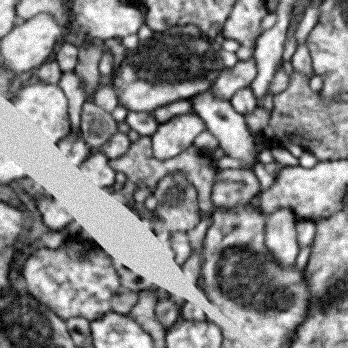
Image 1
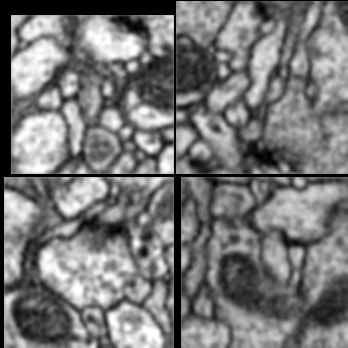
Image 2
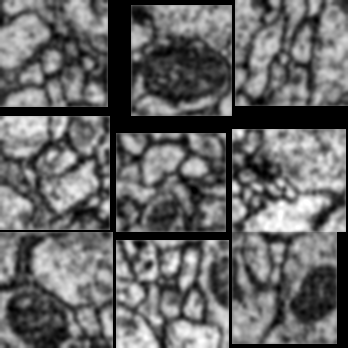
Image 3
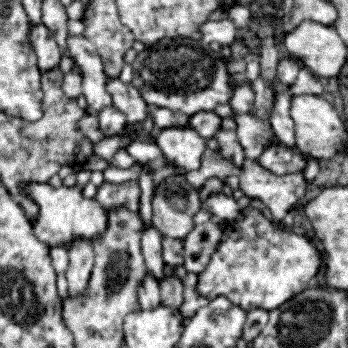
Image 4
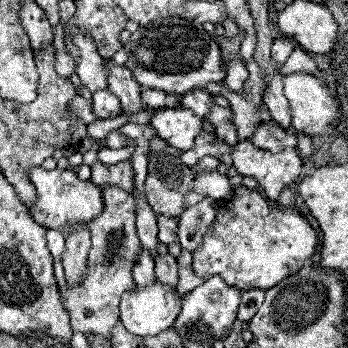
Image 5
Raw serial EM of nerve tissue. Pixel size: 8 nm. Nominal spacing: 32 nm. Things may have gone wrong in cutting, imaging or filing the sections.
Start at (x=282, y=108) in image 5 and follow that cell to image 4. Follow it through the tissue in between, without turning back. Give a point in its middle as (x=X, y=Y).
(x=279, y=119)

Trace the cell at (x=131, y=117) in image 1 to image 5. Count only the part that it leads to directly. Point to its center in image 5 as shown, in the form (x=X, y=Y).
(x=197, y=101)

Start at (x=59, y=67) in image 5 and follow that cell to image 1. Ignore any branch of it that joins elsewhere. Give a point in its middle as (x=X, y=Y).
(x=280, y=81)

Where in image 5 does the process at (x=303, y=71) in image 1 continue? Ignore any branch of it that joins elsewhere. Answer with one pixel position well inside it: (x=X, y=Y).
(x=31, y=18)

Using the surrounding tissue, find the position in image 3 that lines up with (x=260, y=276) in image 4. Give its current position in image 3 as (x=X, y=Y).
(x=84, y=276)

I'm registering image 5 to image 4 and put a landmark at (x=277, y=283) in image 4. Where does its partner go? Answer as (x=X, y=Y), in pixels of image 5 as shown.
(x=273, y=262)

